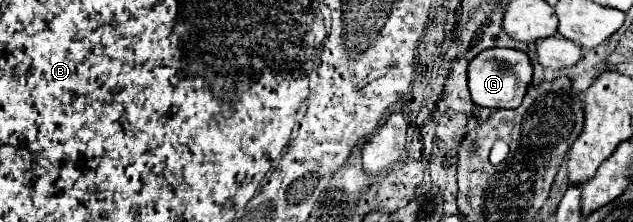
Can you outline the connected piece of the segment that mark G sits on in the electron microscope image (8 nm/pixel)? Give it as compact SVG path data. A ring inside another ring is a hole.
M488 48L488 50L480 52L468 64L468 92L470 92L472 102L480 108L492 108L494 110L494 108L516 108L516 106L520 106L530 82L532 82L530 58L524 52L516 52L514 48Z

